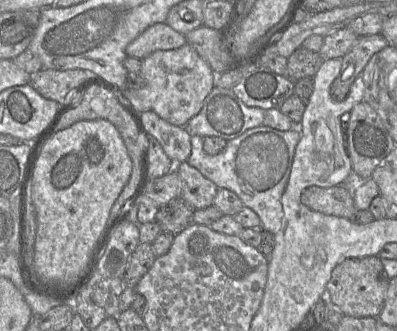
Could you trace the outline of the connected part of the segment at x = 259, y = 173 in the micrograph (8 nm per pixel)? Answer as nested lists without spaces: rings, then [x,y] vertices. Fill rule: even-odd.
[[[261,125],[245,131],[228,140],[226,147],[216,155],[207,154],[203,149],[203,137],[191,136],[191,153],[188,164],[216,184],[234,192],[245,207],[252,209],[261,220],[261,227],[273,234],[278,232],[283,218],[281,197],[285,191],[295,155],[301,138],[297,127],[281,131]]]

